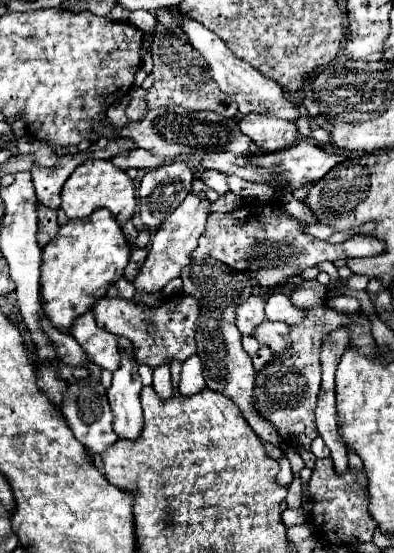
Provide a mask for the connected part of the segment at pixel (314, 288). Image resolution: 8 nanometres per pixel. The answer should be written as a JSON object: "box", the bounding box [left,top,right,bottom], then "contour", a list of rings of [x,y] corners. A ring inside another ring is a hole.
{"box":[289,280,329,310],"contour":[[[307,280],[301,286],[293,288],[289,298],[297,308],[309,310],[309,308],[315,308],[315,306],[323,306],[327,302],[329,294],[327,294],[327,288],[321,286],[317,280]]]}

